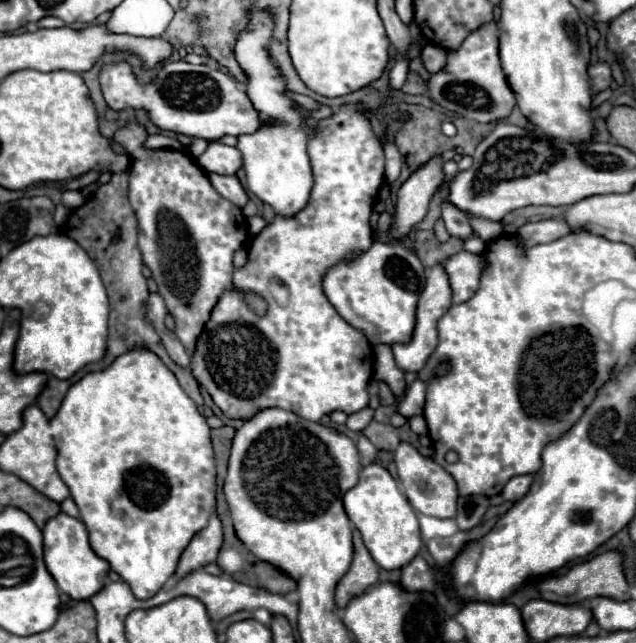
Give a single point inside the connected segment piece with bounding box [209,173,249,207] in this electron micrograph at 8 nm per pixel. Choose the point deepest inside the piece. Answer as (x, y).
(229, 187)

